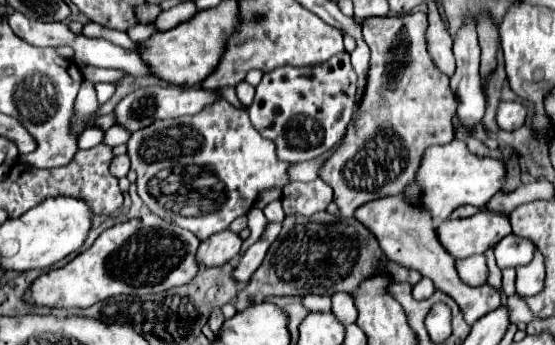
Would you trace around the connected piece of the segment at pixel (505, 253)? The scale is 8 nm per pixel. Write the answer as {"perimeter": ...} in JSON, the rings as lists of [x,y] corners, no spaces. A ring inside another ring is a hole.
{"perimeter":[[[508,235],[494,247],[496,265],[500,269],[522,267],[522,265],[530,263],[530,259],[534,257],[534,251],[536,251],[536,245],[534,245],[532,239],[524,239],[524,237],[518,237],[518,235]]]}

